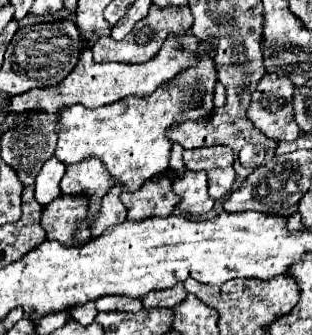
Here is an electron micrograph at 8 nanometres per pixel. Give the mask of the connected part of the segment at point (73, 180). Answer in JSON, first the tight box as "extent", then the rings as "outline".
{"extent":[61,157,117,219],"outline":[[[89,157],[79,163],[67,165],[65,177],[61,179],[61,191],[65,195],[85,195],[89,197],[89,219],[97,219],[101,209],[101,199],[117,181],[105,169],[101,159]]]}

